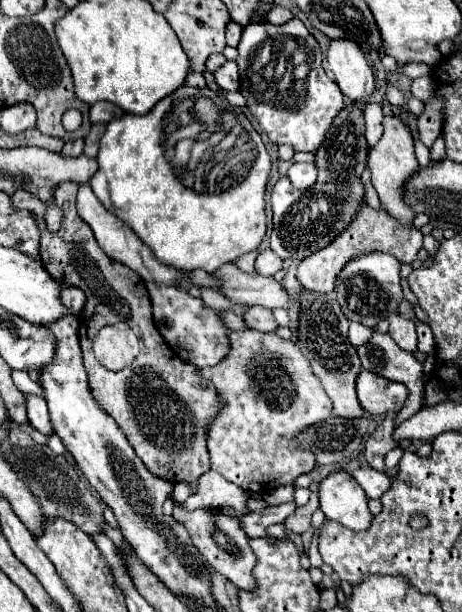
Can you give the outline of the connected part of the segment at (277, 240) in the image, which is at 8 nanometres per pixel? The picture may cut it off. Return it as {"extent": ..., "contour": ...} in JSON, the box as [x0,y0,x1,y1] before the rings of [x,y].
{"extent":[271,177,363,261],"contour":[[[281,177],[273,191],[271,191],[271,209],[273,209],[273,231],[271,231],[271,251],[277,253],[281,259],[293,259],[301,261],[315,251],[323,249],[335,233],[345,229],[353,215],[359,209],[359,203],[363,201],[363,185],[361,179],[347,179],[345,183],[323,183],[313,185],[309,189],[293,189],[291,181],[287,177]]]}

